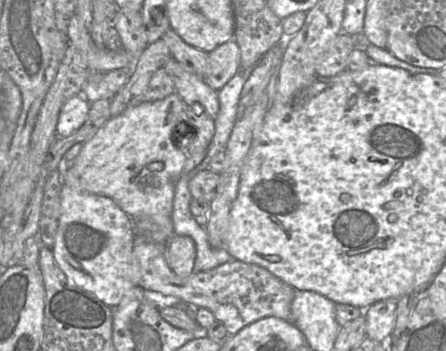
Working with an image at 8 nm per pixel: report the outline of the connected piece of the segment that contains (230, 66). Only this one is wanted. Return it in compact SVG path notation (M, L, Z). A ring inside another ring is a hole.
M231 39L208 54L208 68L203 79L218 92L240 69L240 49L235 39Z

